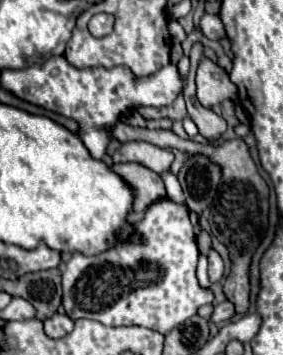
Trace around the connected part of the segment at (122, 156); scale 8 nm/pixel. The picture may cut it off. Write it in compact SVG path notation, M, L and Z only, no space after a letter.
M129 141L129 143L123 143L121 149L113 155L113 161L115 163L137 161L155 173L163 173L163 171L169 171L173 163L173 153L169 149L161 149L147 141Z

